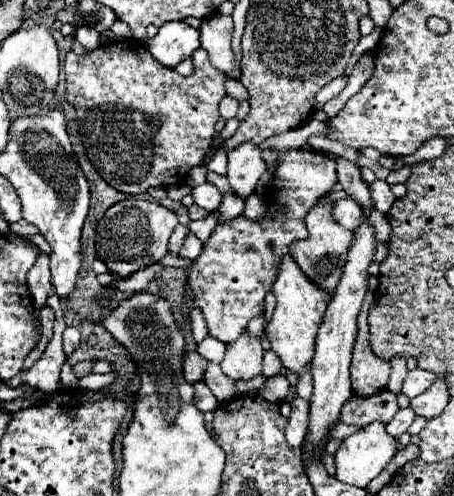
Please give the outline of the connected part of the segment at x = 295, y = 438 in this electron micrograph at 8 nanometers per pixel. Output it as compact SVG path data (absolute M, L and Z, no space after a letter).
M298 395L290 403L292 413L288 417L288 427L286 427L286 441L294 449L306 447L306 435L308 435L308 417L310 417L310 407L308 401L300 399Z

